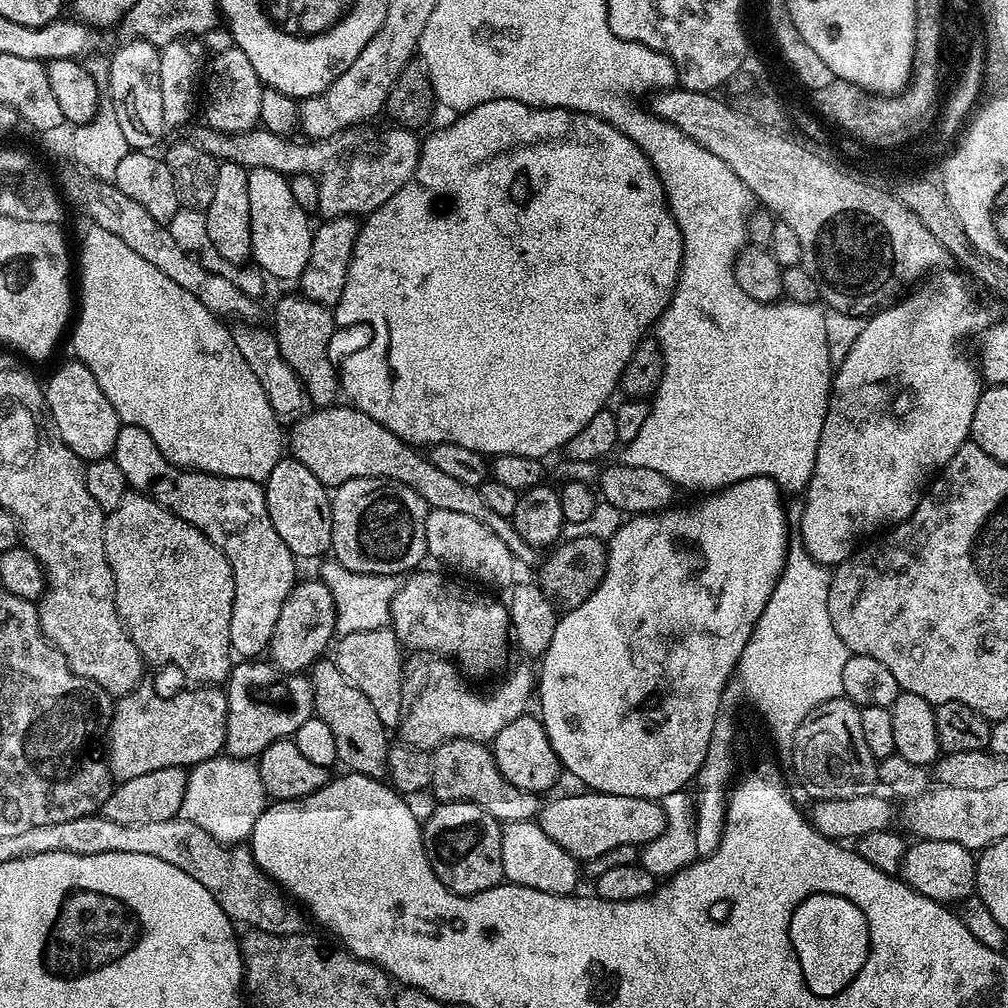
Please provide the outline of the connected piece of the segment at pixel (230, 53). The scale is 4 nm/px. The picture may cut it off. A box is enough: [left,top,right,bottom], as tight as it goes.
[202,47,265,132]

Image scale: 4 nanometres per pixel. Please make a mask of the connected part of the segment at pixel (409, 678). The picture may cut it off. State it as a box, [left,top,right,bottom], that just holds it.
[398,654,538,750]

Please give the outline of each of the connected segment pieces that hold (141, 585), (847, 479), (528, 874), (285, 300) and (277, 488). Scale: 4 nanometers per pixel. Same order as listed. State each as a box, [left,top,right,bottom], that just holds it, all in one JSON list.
[[104,494,234,686],[798,271,994,564],[502,820,582,896],[271,294,341,408],[262,458,332,558]]

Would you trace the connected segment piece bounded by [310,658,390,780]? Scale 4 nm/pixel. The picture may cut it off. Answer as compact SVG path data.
M321 658L310 669L314 706L312 711L319 720L330 726L334 734L334 746L338 746L337 761L349 772L357 772L363 776L372 776L376 780L384 780L388 770L389 729L378 718L370 698L358 690L338 670L335 659Z

